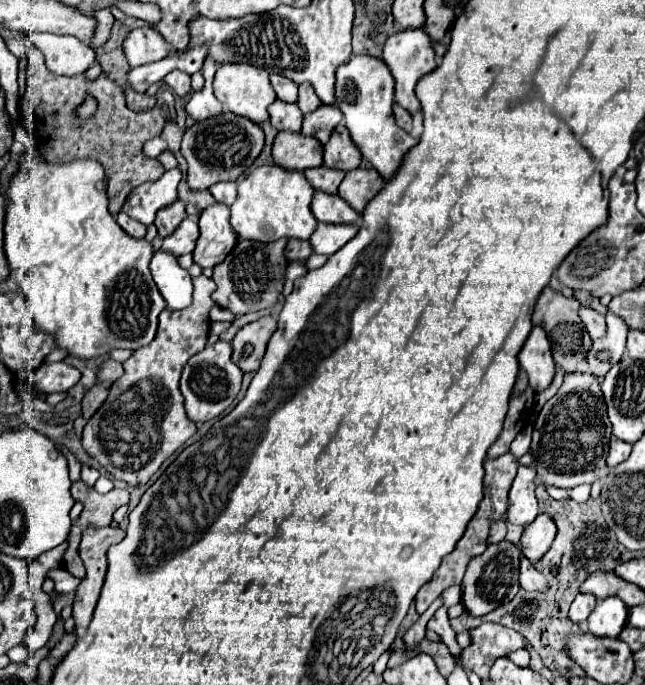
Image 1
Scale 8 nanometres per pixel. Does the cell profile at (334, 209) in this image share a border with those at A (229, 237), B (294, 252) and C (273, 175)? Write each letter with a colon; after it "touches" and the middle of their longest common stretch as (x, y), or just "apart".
A: apart
B: apart
C: touches (310, 208)

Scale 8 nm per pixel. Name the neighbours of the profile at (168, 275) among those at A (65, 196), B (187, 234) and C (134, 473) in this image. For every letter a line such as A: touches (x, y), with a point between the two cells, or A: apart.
A: touches (155, 282)
B: touches (169, 252)
C: touches (189, 304)

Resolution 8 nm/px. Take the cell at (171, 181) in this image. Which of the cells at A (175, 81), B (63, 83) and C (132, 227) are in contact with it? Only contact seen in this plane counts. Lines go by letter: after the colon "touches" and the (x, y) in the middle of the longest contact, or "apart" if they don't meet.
A: apart
B: touches (138, 185)
C: touches (134, 219)

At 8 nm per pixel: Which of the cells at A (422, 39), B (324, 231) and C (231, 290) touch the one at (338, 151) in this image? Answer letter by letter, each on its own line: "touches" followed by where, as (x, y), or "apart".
A: apart
B: apart
C: apart

